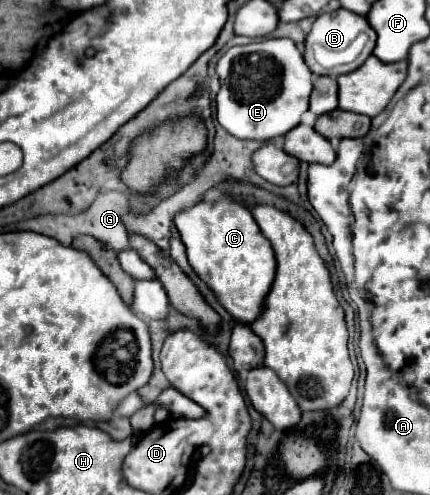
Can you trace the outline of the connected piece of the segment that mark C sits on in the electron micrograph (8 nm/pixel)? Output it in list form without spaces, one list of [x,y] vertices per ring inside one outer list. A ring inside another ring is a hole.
[[[221,195],[217,201],[199,201],[173,219],[195,273],[215,291],[221,305],[241,323],[251,323],[263,311],[265,297],[275,279],[275,255],[271,243],[259,231],[251,211]]]

